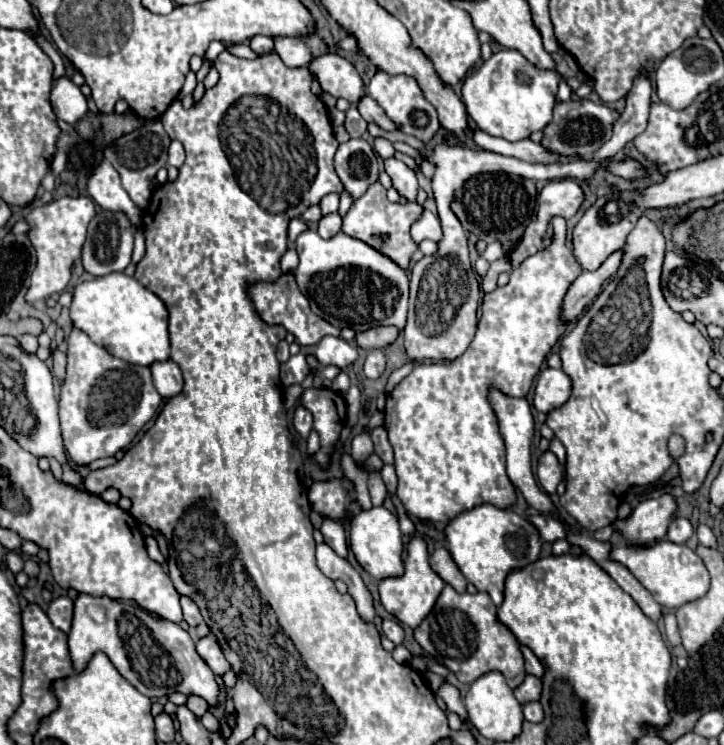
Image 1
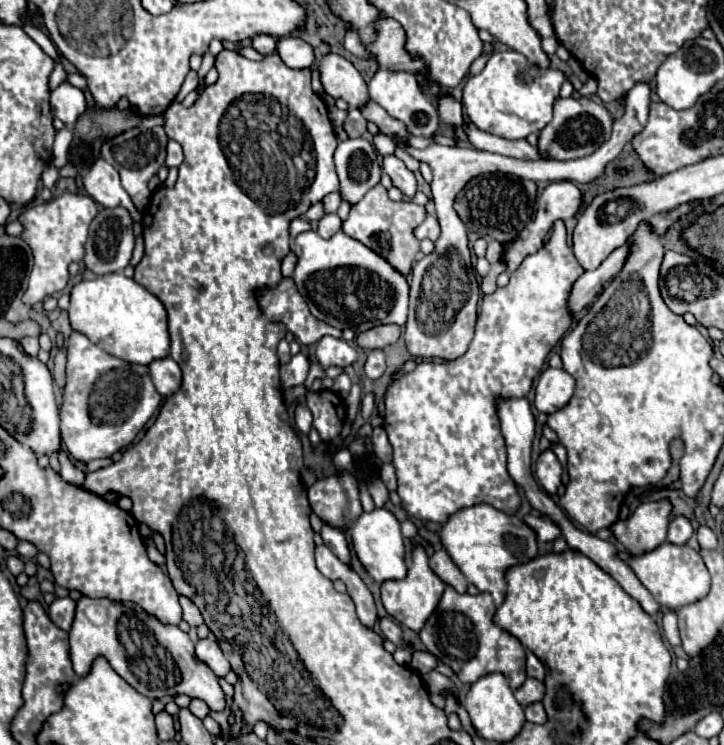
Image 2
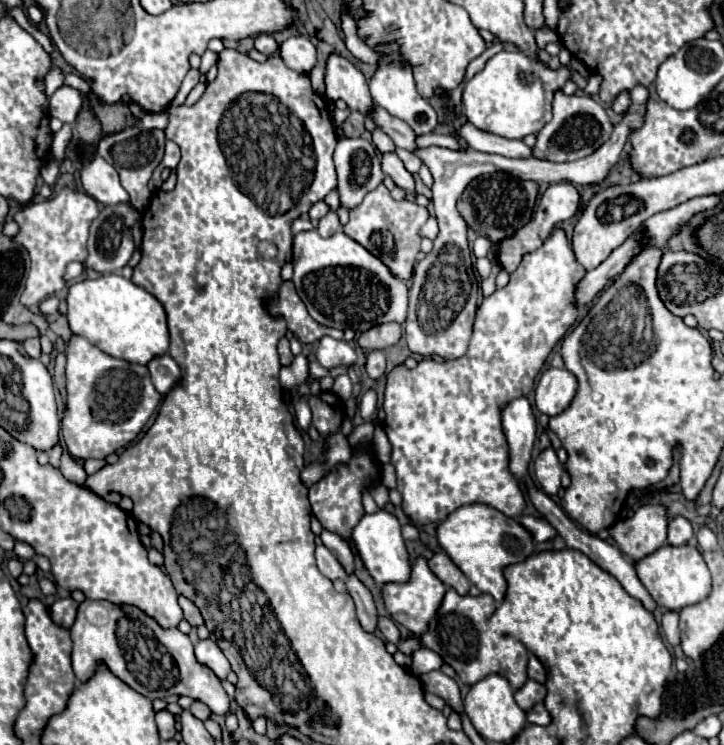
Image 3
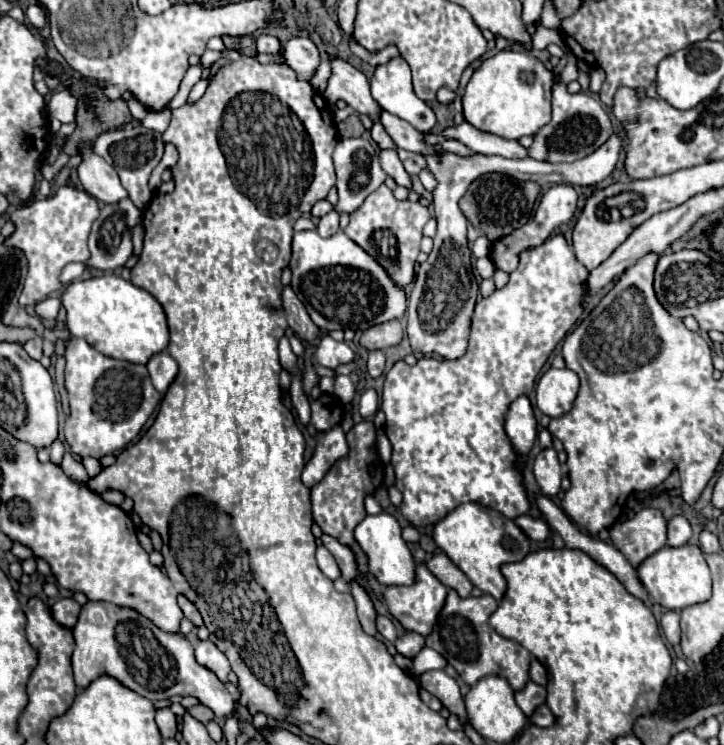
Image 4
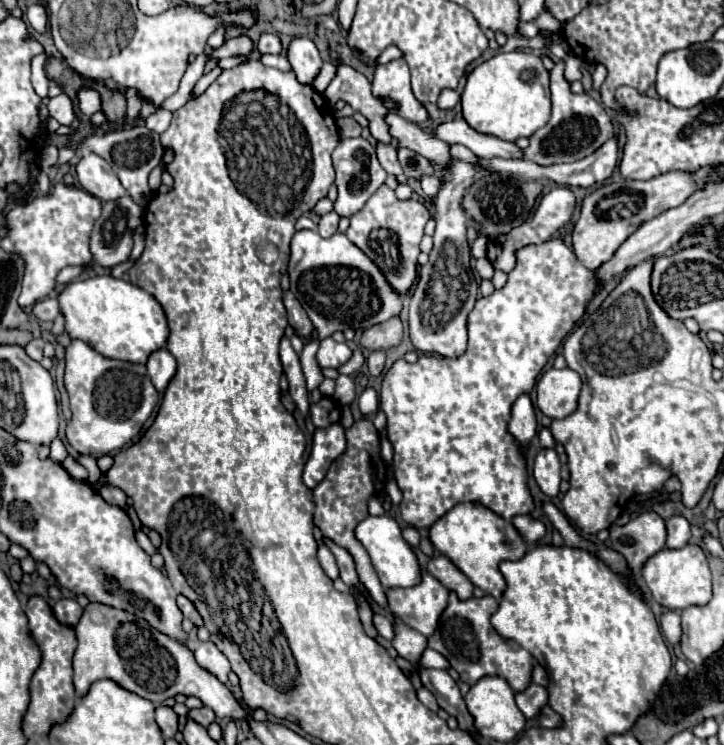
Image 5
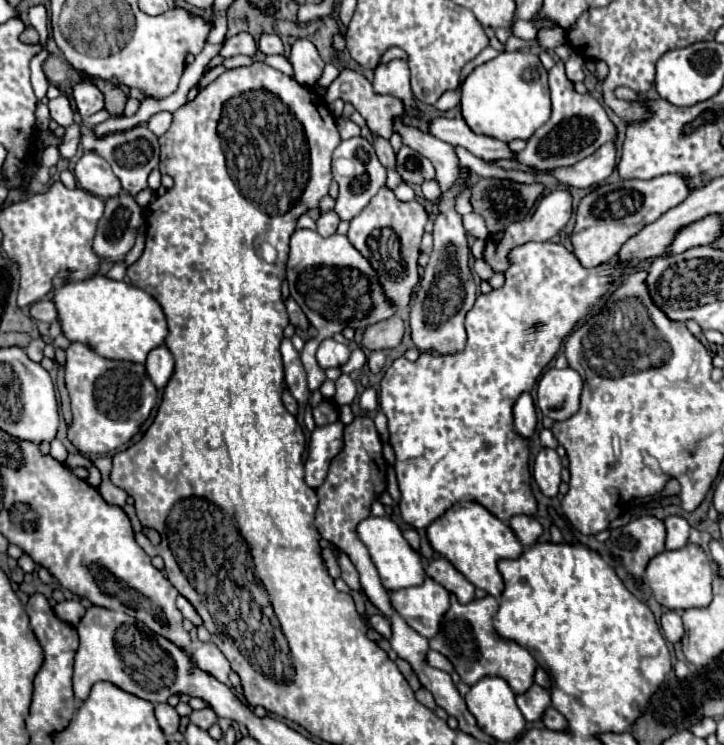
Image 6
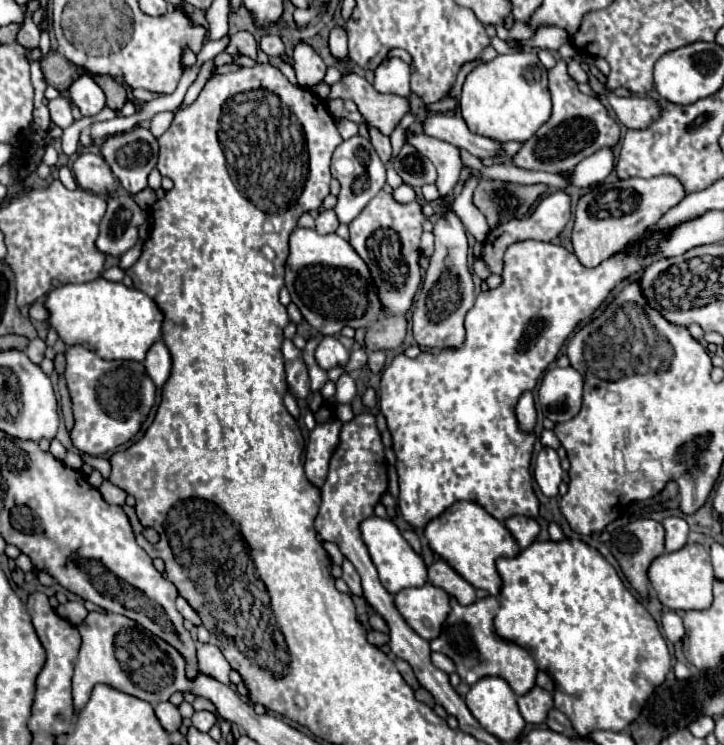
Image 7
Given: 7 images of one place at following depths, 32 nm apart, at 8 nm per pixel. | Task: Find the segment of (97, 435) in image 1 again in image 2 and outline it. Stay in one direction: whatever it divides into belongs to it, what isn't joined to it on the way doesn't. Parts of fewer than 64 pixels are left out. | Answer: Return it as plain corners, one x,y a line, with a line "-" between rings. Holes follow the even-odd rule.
72,332
66,354
66,388
60,412
62,442
78,462
110,458
114,452
132,444
150,416
158,410
162,396
150,380
148,366
114,358
92,344
84,334

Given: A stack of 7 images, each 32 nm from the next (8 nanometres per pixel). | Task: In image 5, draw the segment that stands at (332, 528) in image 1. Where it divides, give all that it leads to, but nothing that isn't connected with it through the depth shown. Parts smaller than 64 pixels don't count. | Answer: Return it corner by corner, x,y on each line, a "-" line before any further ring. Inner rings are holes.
324,540
326,546
332,550
332,554
336,556
336,562
338,562
338,568
340,568
340,578
350,586
350,588
360,588
360,582
358,582
358,574
356,574
356,566
354,566
354,560
352,556
336,546
332,540

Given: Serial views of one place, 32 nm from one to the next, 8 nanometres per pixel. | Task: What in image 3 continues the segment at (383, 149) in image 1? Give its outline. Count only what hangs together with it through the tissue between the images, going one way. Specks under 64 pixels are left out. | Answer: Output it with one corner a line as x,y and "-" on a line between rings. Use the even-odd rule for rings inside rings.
376,126
376,130
372,132
372,140
374,140
374,144
376,144
376,148
378,148
380,152
394,152
394,150
396,150
394,142
390,140
390,136
386,136
378,126

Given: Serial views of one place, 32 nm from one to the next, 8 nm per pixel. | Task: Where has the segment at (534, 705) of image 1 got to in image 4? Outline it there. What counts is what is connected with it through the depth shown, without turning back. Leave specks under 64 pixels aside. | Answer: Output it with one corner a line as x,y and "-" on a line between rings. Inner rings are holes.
542,704
536,712
534,712
534,716
530,718
536,726
542,726
542,728
546,728
546,726
552,726
554,722
556,722
556,716
552,714
552,710
546,706
546,704

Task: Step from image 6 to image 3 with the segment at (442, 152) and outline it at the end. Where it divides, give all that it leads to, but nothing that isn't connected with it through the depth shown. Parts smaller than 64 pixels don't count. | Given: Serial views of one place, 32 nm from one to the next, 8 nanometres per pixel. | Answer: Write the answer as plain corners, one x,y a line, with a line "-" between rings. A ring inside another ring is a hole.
376,106
374,112
368,112
366,116
370,116
392,140
398,148
404,148
404,150
416,150
416,134
414,130
404,122
404,120
398,120
396,116
390,116
384,108

